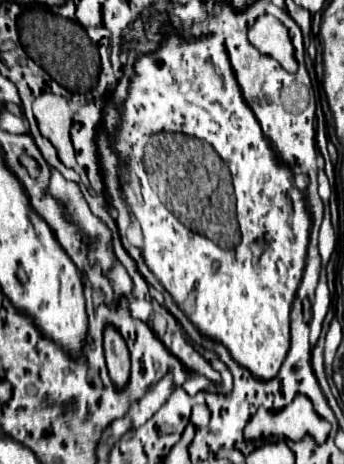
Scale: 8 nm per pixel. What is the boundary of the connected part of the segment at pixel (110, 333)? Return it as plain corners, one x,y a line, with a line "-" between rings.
107,325
103,333
103,347
105,347
109,377
117,387
123,387
129,381
129,349
121,333
113,325

